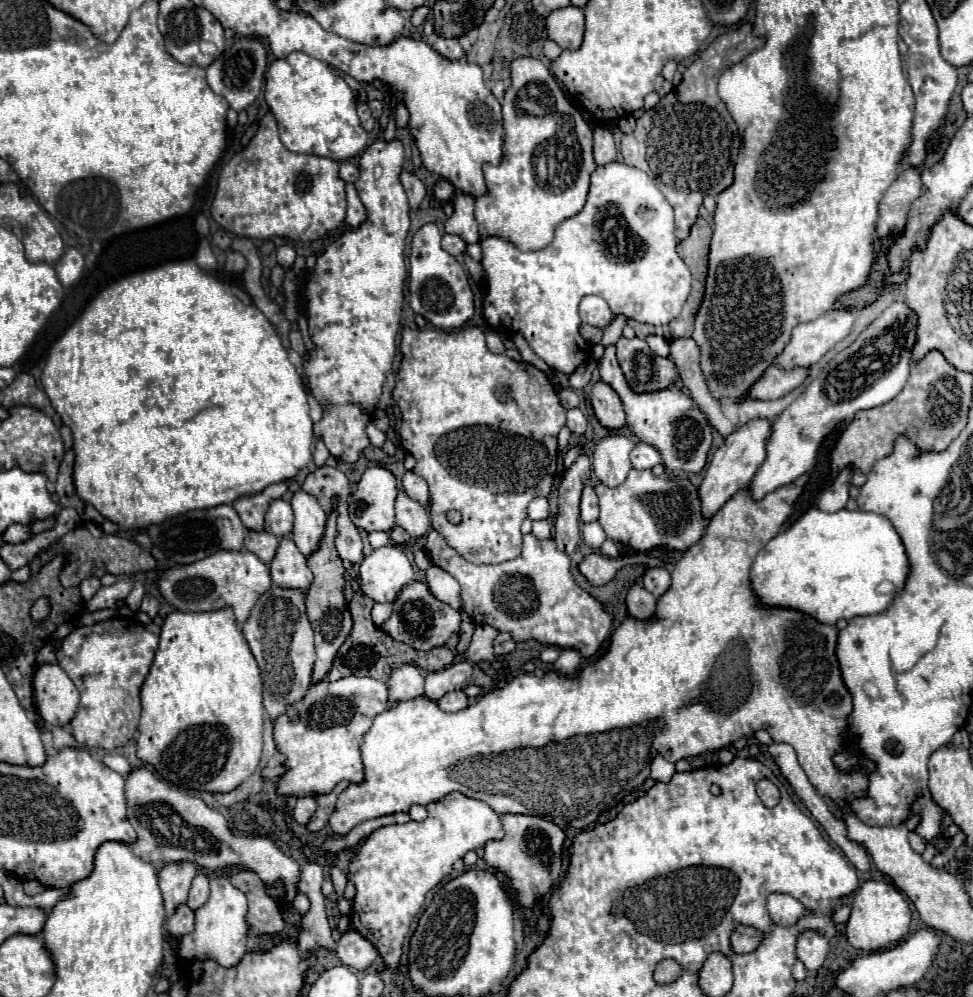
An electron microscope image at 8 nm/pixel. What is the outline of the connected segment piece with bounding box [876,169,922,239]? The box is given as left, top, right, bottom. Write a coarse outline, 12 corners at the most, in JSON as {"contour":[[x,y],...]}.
{"contour":[[904,169],[878,205],[876,237],[904,229],[922,193],[920,169]]}

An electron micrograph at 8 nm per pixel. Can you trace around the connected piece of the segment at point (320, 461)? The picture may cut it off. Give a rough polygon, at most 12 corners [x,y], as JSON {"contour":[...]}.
{"contour":[[322,437],[316,439],[314,463],[322,467],[330,451],[326,449]]}

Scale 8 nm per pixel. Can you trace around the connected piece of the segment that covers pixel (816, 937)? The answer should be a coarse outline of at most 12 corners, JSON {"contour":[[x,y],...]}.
{"contour":[[818,931],[798,935],[796,955],[806,969],[820,969],[828,939]]}

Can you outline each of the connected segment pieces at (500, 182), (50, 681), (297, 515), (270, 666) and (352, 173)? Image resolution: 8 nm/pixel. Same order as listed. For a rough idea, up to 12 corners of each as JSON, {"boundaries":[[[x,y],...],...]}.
{"boundaries":[[[538,59],[510,63],[480,237],[540,251],[580,213],[592,129]],[[60,665],[34,675],[34,699],[48,725],[68,725],[78,689]],[[298,489],[292,539],[308,557],[316,551],[326,511],[318,499]],[[272,585],[242,625],[272,719],[314,667],[306,591]],[[340,163],[340,177],[354,183],[360,175],[358,165]]]}

